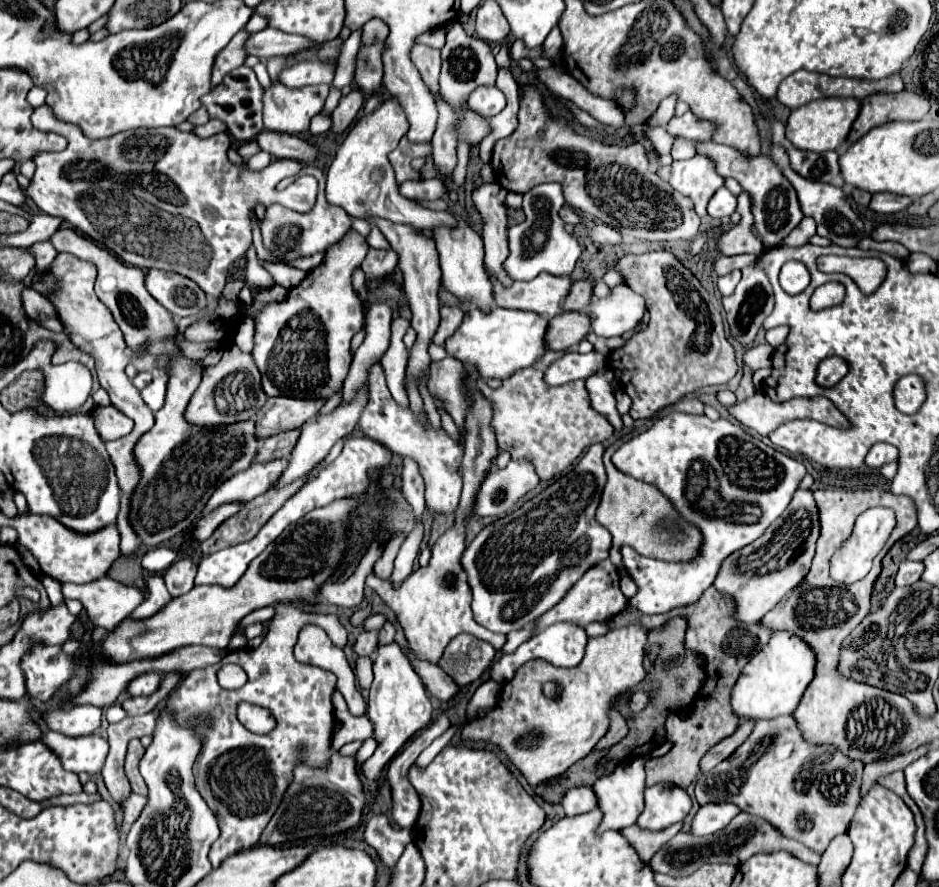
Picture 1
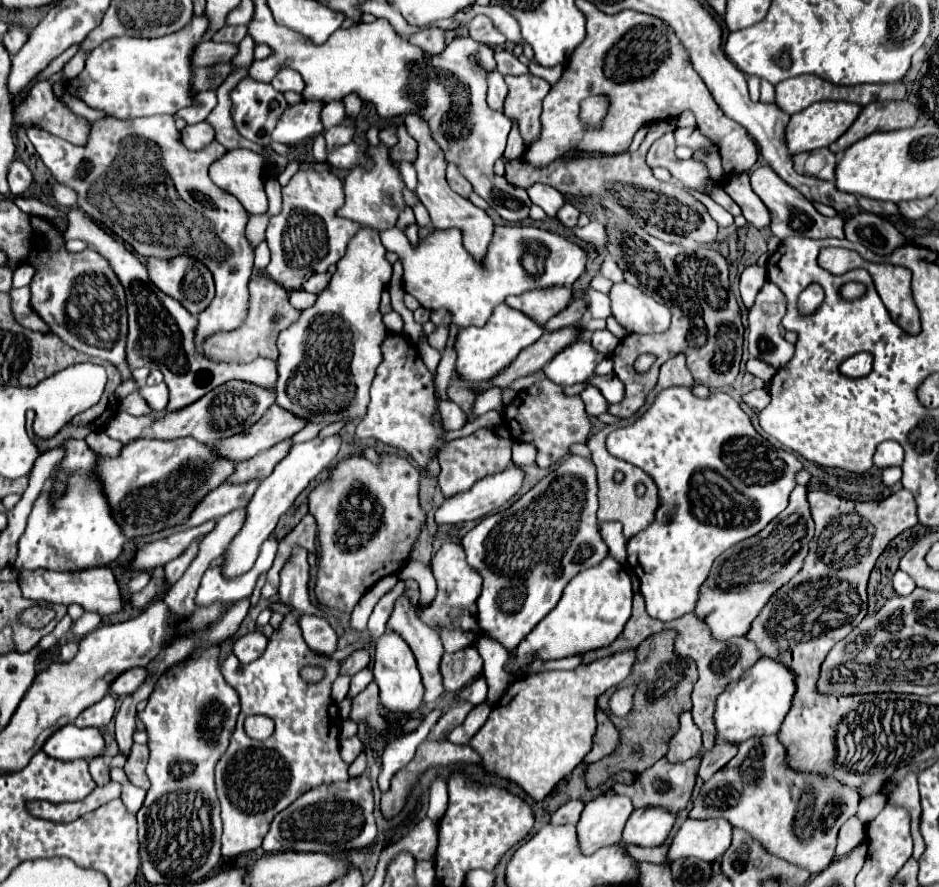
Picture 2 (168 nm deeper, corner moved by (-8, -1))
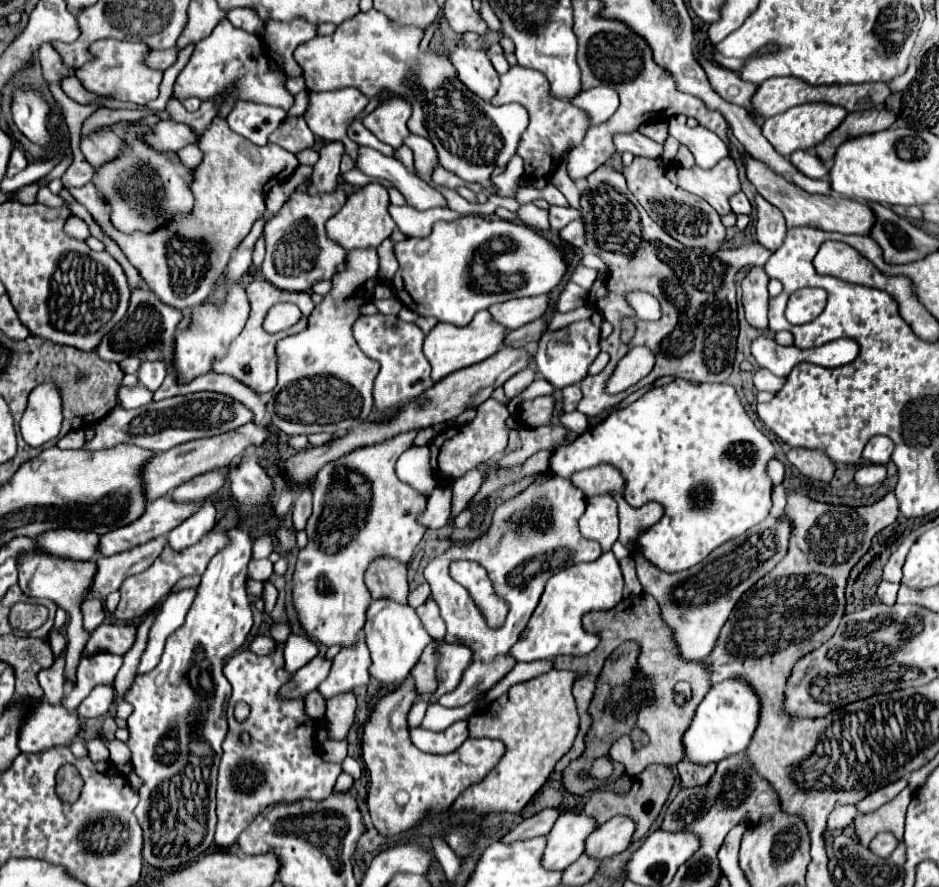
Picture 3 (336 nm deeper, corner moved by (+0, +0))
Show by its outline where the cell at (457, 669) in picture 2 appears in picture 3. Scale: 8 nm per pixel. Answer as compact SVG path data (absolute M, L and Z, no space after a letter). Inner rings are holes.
M430 643L418 663L414 665L414 669L410 671L412 679L414 679L414 689L418 689L418 695L430 695L438 681L436 681L436 657L434 657L434 649L436 649L436 643Z

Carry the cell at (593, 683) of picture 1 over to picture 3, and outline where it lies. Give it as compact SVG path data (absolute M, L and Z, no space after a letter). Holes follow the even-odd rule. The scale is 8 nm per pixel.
M550 669L548 673L542 673L530 681L512 685L500 699L496 699L494 703L490 703L484 713L476 713L474 717L468 719L468 735L472 739L482 739L482 737L490 737L490 739L502 739L506 743L506 753L502 757L502 761L476 785L468 787L450 807L450 813L456 811L474 811L478 815L486 815L486 813L518 813L522 811L522 807L534 797L534 793L546 783L548 775L552 773L554 765L568 753L568 749L574 743L574 737L578 733L578 713L576 713L576 703L572 697L572 683L574 683L576 675L572 671L558 671L558 669Z

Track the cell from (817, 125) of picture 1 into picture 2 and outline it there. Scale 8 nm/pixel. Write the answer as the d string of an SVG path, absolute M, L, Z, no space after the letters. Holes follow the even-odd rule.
M818 102L818 104L808 106L806 110L794 114L790 118L790 124L786 128L788 150L792 154L798 154L798 152L812 152L816 148L830 146L832 142L836 142L854 124L860 110L862 108L858 104L852 104L852 102Z

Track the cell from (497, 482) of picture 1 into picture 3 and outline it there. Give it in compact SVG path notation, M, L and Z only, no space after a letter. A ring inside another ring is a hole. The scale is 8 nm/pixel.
M436 487L426 499L426 509L418 517L418 523L424 525L426 529L442 529L448 523L450 505L452 505L450 489Z

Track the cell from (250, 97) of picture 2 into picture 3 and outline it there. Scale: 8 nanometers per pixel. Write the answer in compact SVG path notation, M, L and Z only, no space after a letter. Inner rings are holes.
M238 101L228 115L228 125L238 135L250 139L256 145L266 145L268 135L274 133L286 119L286 111L278 107L258 105L250 101Z

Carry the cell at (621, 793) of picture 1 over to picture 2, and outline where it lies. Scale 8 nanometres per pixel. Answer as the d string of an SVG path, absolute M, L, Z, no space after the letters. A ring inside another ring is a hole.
M612 790L588 802L578 822L578 840L582 852L594 854L604 846L620 842L626 818L630 818L632 812L634 804L630 798L614 794Z

